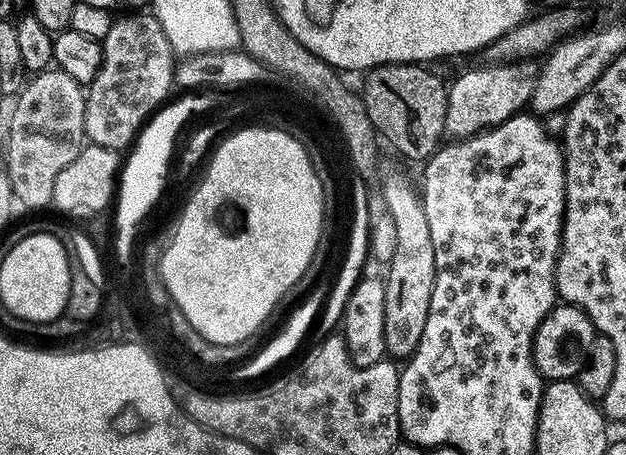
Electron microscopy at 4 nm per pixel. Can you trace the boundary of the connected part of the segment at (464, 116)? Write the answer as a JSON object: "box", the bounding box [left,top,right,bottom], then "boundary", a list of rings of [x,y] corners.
{"box":[445,61,540,140],"boundary":[[[535,61],[492,62],[491,67],[475,67],[450,80],[445,109],[445,132],[452,140],[467,139],[509,117],[520,114],[530,104],[539,76],[540,64]]]}

